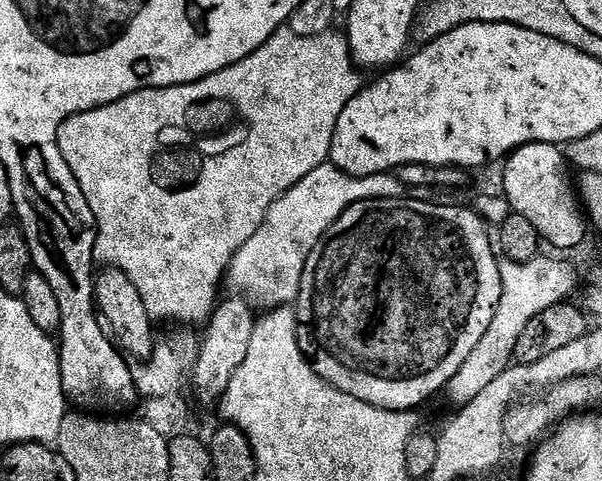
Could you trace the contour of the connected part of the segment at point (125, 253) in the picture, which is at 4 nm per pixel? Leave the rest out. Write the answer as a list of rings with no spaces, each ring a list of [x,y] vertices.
[[[289,28],[277,30],[275,34],[256,52],[252,52],[244,60],[216,72],[212,76],[202,78],[199,82],[189,82],[179,86],[165,86],[132,92],[120,100],[107,106],[101,106],[88,112],[80,112],[72,116],[60,128],[58,133],[58,147],[68,164],[72,168],[72,176],[80,184],[84,192],[84,200],[88,200],[88,208],[92,208],[92,216],[98,225],[98,239],[94,249],[94,257],[99,263],[107,267],[124,272],[132,284],[140,291],[144,300],[144,308],[148,308],[148,316],[155,323],[183,322],[183,327],[194,328],[197,322],[209,323],[219,301],[218,285],[223,285],[224,275],[227,273],[230,261],[244,248],[252,236],[264,224],[266,213],[308,172],[320,168],[327,162],[332,148],[332,136],[336,132],[336,120],[340,120],[340,112],[362,91],[364,79],[361,78],[359,67],[353,54],[350,53],[350,42],[345,33],[331,32],[320,36],[296,36]]]

